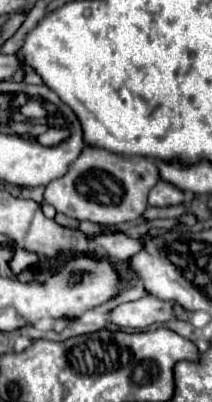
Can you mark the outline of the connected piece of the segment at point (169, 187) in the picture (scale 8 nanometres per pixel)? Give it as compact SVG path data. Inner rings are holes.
M161 180L149 192L149 206L177 206L183 202L183 196L185 194L177 186Z

